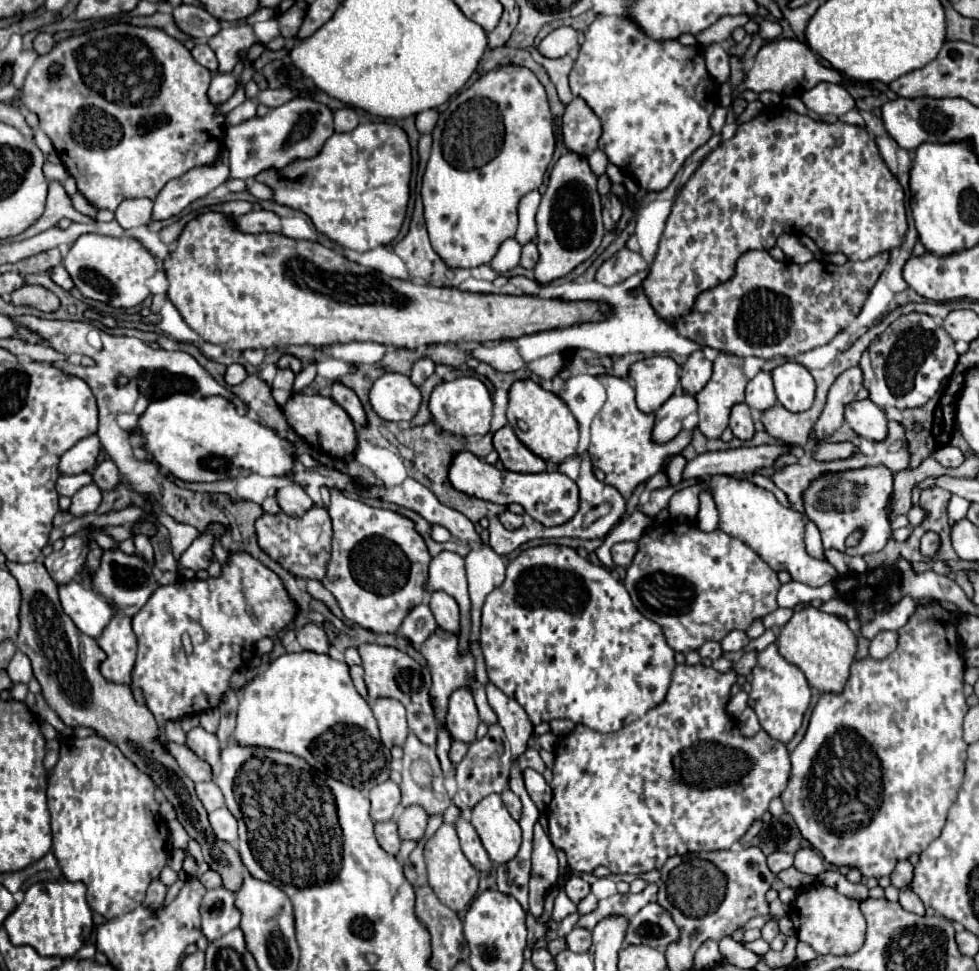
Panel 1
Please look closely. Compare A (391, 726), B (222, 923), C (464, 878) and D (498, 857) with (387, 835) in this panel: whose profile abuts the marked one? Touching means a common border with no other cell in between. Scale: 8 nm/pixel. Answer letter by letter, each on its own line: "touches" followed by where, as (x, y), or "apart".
A: apart
B: apart
C: apart
D: apart

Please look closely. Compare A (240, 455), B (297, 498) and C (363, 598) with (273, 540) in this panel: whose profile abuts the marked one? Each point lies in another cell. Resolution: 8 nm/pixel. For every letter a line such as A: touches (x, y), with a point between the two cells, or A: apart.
A: apart
B: touches (295, 516)
C: touches (331, 542)

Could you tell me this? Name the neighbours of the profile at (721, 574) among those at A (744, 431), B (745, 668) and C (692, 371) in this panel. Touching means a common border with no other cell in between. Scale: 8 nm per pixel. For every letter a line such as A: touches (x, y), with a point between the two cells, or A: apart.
A: apart
B: apart
C: apart

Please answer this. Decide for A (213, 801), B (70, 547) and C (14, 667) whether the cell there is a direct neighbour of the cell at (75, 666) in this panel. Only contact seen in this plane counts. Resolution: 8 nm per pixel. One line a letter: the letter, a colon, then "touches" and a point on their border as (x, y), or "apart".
A: touches (199, 799)
B: touches (48, 572)
C: touches (29, 659)

